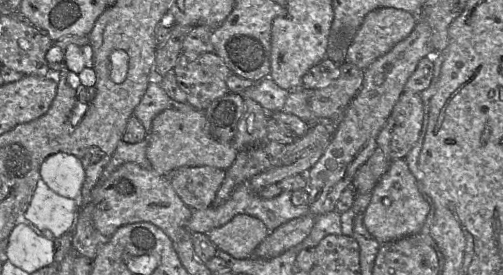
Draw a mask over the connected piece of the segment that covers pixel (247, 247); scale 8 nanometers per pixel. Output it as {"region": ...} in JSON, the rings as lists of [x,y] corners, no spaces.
{"region":[[[236,215],[225,225],[210,230],[206,235],[217,249],[235,259],[252,257],[255,248],[268,235],[265,224],[250,215]]]}

